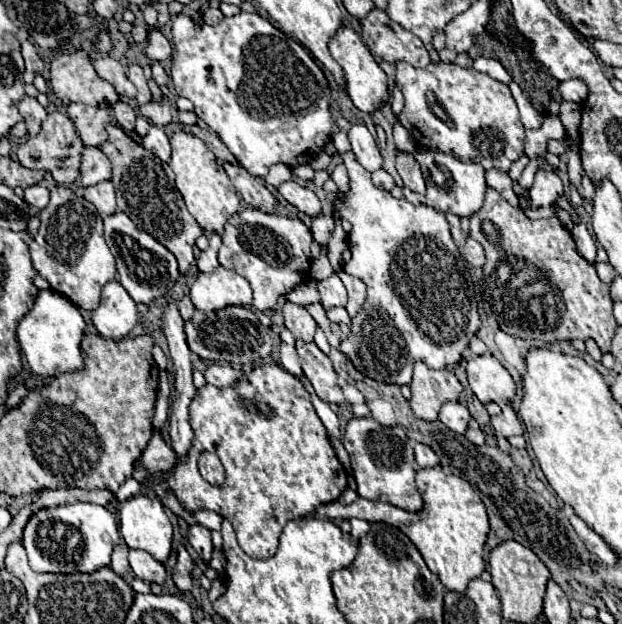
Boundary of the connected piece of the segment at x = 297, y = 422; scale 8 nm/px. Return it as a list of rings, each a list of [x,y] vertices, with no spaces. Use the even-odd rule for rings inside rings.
[[[277,363],[251,367],[231,387],[219,389],[209,383],[203,385],[189,405],[189,423],[195,437],[187,457],[175,465],[169,477],[162,479],[155,475],[145,483],[145,487],[157,497],[161,497],[165,489],[173,489],[173,493],[177,493],[177,501],[181,501],[181,505],[185,505],[185,509],[191,513],[197,509],[211,509],[231,521],[237,533],[237,541],[249,557],[273,557],[279,547],[279,535],[289,519],[305,517],[313,513],[317,505],[337,501],[347,487],[345,469],[333,453],[327,429],[311,405],[309,391],[299,377],[291,375]],[[203,451],[211,451],[221,459],[227,477],[223,489],[213,489],[209,483],[203,483],[203,477],[197,471],[197,459]]]

